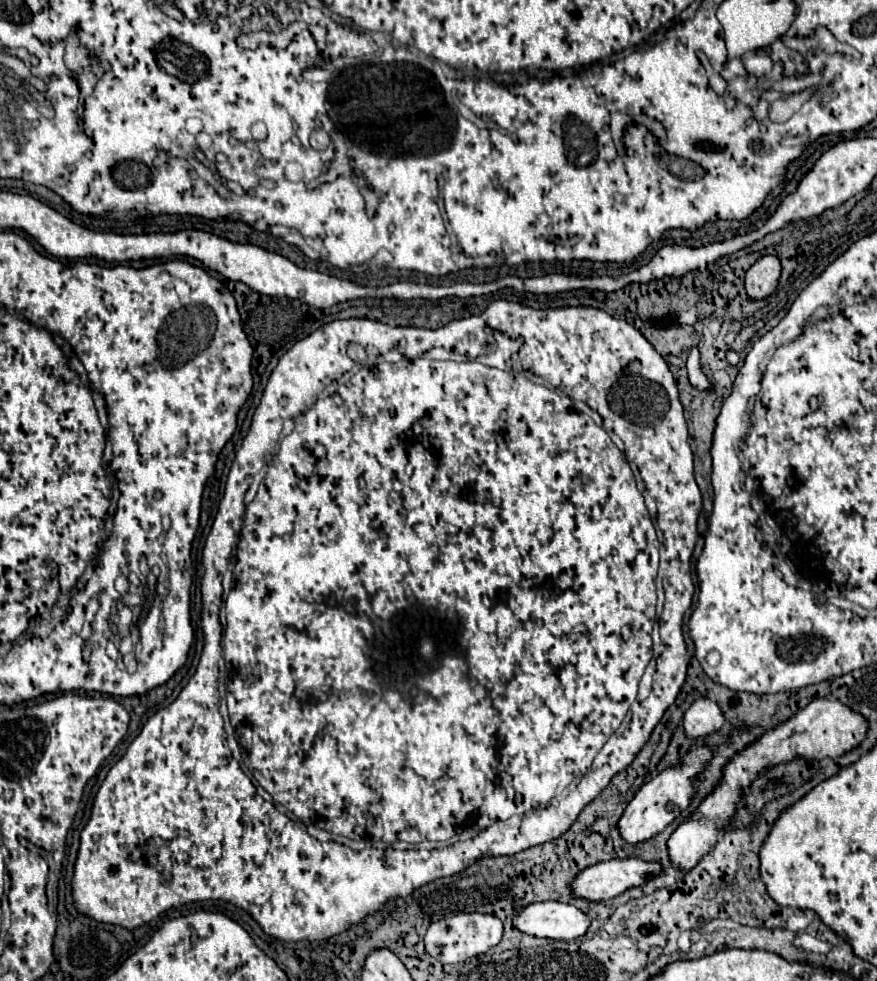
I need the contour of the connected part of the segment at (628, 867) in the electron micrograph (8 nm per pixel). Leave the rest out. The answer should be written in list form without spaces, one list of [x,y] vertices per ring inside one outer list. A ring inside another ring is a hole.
[[[639,858],[607,860],[579,872],[571,880],[571,892],[573,896],[585,898],[591,902],[609,900],[619,896],[627,888],[645,884],[647,878],[651,874],[657,874],[659,870],[661,870],[659,864],[643,862]]]

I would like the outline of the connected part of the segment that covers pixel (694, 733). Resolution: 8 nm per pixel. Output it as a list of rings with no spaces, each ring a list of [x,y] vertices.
[[[699,698],[691,704],[691,708],[683,716],[683,728],[685,736],[689,738],[705,738],[709,734],[715,734],[723,726],[723,712],[721,708],[709,700],[709,698]]]

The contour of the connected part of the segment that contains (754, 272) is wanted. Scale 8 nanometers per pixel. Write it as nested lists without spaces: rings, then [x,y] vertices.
[[[761,256],[745,274],[745,290],[749,298],[767,298],[775,288],[781,274],[781,262],[777,256]]]

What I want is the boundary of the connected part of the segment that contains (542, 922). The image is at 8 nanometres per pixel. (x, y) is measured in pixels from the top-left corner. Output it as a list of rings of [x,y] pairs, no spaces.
[[[535,902],[513,914],[513,926],[529,936],[571,940],[587,932],[589,918],[571,904]]]

